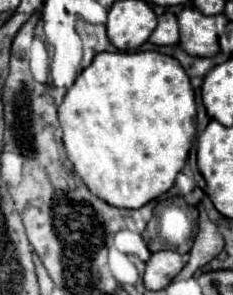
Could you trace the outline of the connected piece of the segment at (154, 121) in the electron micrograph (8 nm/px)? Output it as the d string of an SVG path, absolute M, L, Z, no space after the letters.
M158 51L98 53L58 107L64 147L92 195L120 209L140 209L164 195L196 139L196 103L182 65Z

